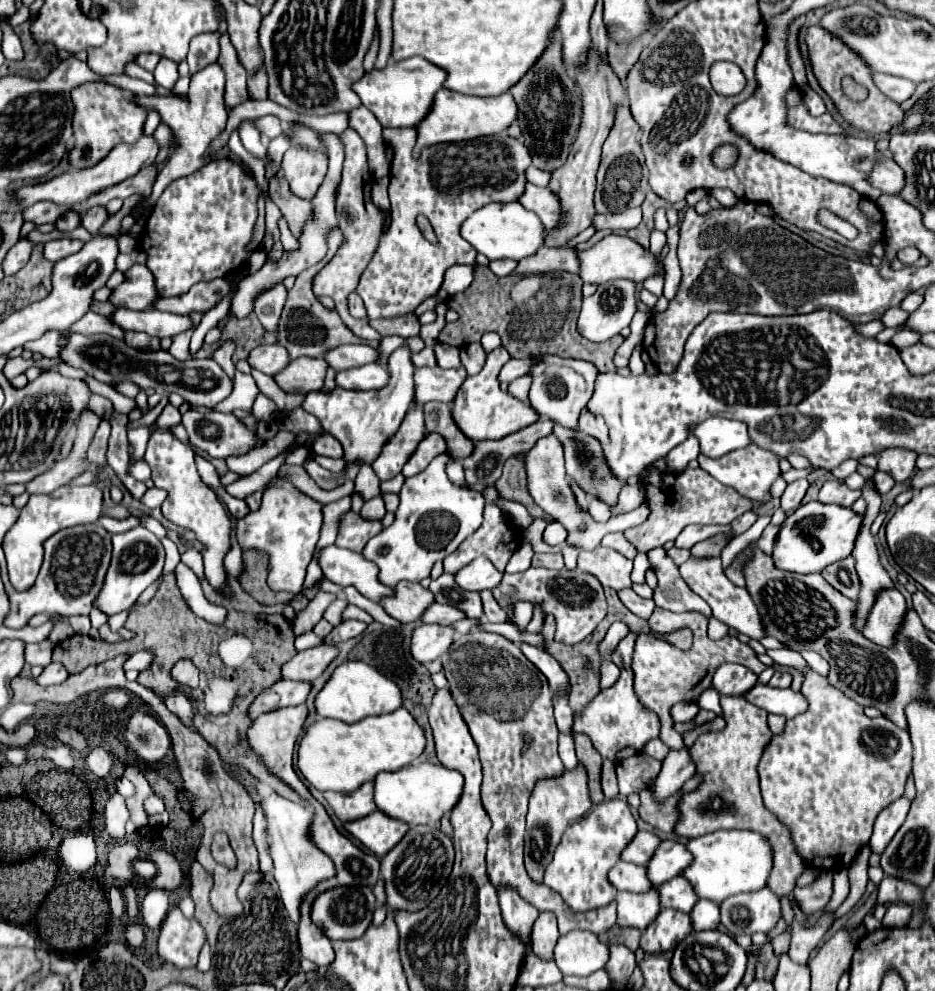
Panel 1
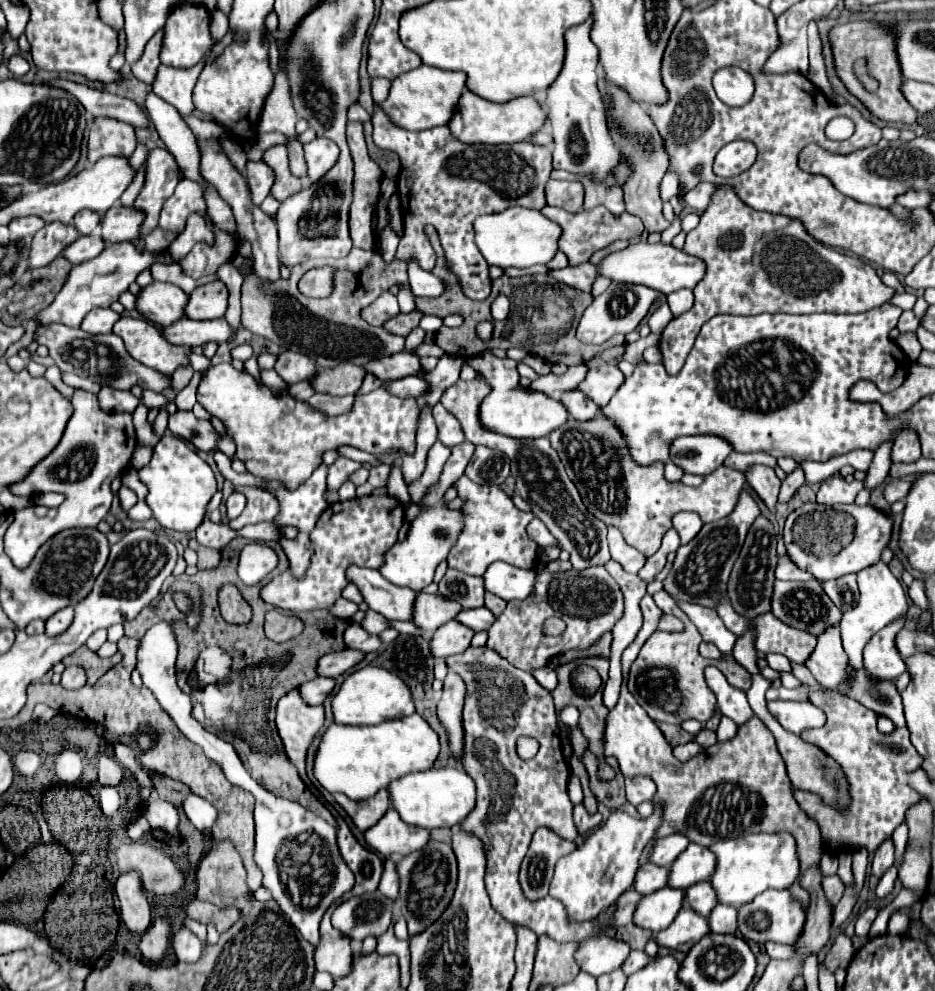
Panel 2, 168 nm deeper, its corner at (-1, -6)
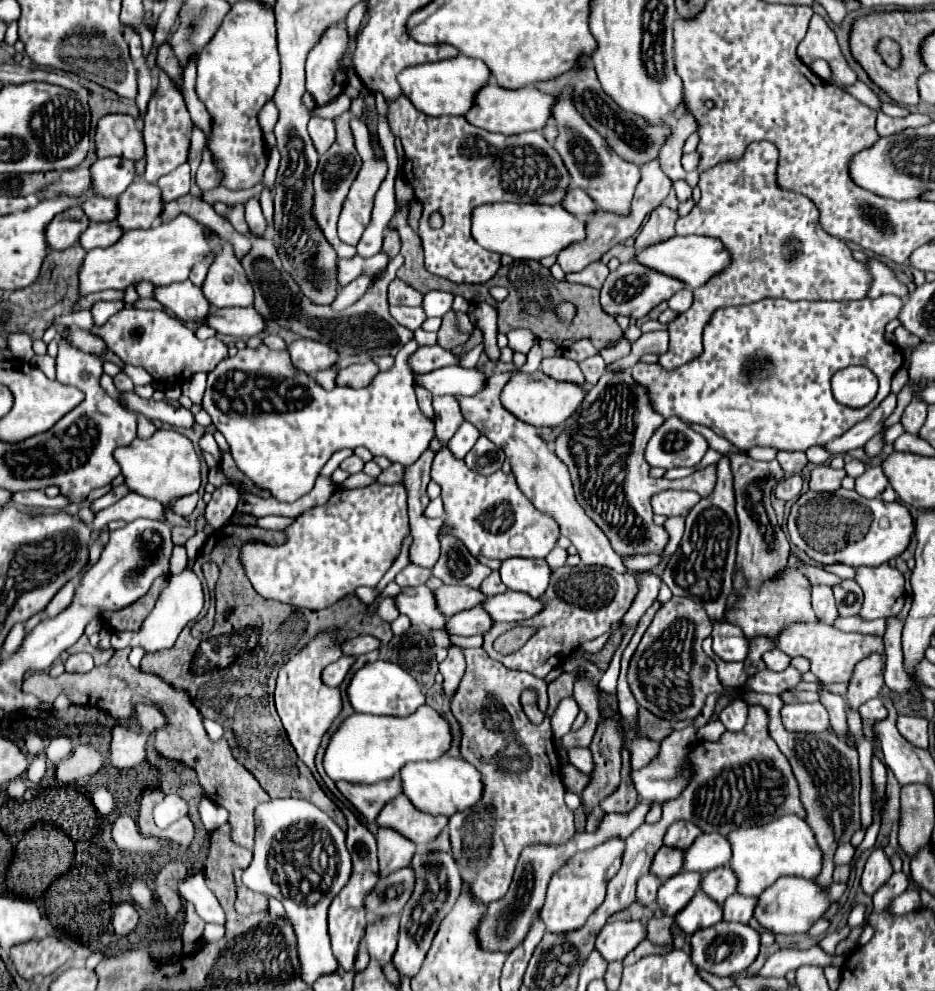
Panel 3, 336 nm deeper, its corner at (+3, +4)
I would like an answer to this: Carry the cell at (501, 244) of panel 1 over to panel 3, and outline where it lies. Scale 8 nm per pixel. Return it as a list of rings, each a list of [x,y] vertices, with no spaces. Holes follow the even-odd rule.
[[[498,202],[472,210],[472,236],[490,252],[508,254],[514,260],[542,260],[546,256],[556,256],[572,242],[580,242],[584,238],[584,222],[568,214],[560,204]]]

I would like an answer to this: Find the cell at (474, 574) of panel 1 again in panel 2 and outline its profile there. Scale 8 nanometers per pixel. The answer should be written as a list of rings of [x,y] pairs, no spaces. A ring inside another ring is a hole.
[[[494,562],[484,574],[486,590],[504,600],[524,600],[534,590],[536,570],[516,568],[508,562]]]

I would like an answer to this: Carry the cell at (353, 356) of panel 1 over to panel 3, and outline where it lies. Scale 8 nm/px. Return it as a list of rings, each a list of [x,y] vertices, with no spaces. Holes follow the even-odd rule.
[[[436,344],[436,346],[418,348],[418,350],[408,358],[408,364],[410,364],[410,368],[412,368],[414,374],[432,372],[432,370],[436,370],[436,368],[450,366],[450,364],[458,364],[458,362],[460,362],[460,358],[456,358],[450,350],[440,348],[438,344]]]

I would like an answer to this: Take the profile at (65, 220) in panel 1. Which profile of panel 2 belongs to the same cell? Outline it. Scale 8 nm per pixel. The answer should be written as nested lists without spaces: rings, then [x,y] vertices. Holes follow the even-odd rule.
[[[82,210],[74,216],[74,226],[78,228],[80,234],[94,234],[98,232],[102,222],[102,214],[96,214],[92,210]]]

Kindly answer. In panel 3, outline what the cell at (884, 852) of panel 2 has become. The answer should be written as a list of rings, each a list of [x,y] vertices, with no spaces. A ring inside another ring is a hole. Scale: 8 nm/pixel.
[[[882,848],[872,850],[872,854],[866,860],[862,880],[860,880],[862,890],[872,896],[874,890],[880,888],[880,884],[884,884],[884,880],[888,880],[890,874],[892,874],[892,866],[890,866],[890,860],[886,858],[884,850]]]

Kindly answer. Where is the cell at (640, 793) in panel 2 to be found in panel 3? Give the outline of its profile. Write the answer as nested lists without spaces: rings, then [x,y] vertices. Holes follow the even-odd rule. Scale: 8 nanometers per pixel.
[[[686,726],[682,730],[674,730],[668,738],[664,738],[662,740],[662,748],[660,748],[660,756],[652,764],[630,772],[636,792],[644,800],[660,802],[660,804],[664,800],[672,800],[672,796],[678,796],[680,788],[688,782],[688,766],[684,764],[684,760],[686,760],[686,754],[688,754],[690,746],[694,746],[694,744],[696,744],[696,728],[694,726]]]

